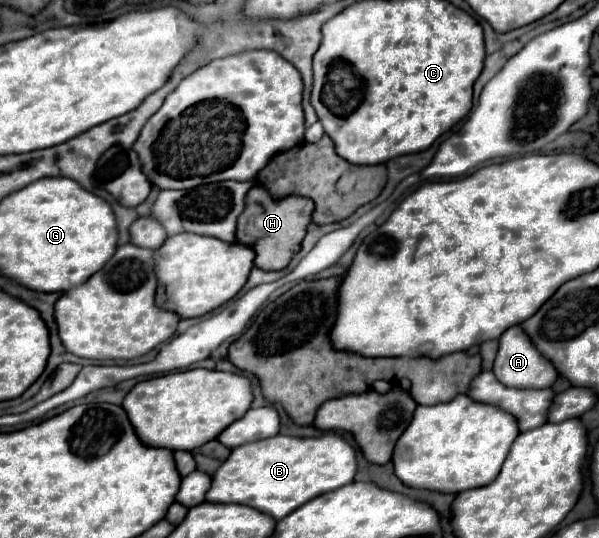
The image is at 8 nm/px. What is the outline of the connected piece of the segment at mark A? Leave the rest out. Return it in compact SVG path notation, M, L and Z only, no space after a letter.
M514 325L514 327L506 329L504 337L500 337L500 349L498 349L492 371L498 377L498 381L508 385L508 387L536 387L536 389L542 389L542 387L550 387L558 377L556 367L550 365L550 361L536 349L532 339L526 335L526 331L520 325Z

